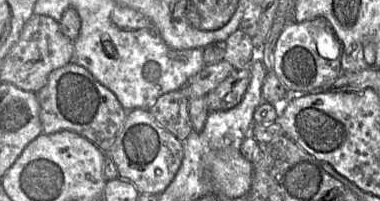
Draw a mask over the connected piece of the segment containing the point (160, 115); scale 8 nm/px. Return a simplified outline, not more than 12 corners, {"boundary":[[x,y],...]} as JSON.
{"boundary":[[183,89],[160,96],[148,109],[183,142],[193,131]]}

